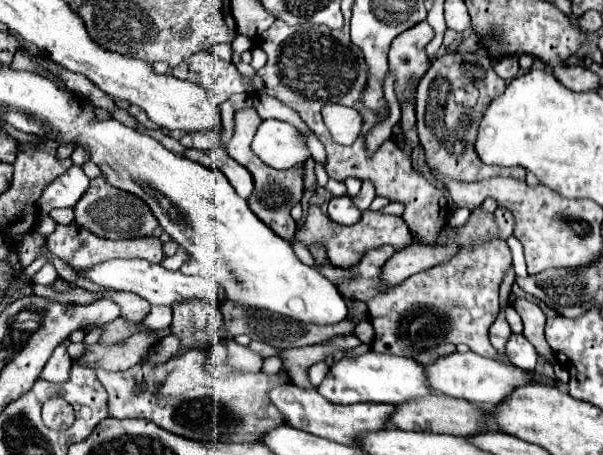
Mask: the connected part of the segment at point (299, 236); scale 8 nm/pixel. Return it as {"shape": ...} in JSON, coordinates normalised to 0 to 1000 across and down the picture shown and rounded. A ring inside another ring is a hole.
{"shape":[[[516,453],[509,466],[509,479],[506,479],[506,492],[489,510],[489,527],[506,536],[509,545],[536,541],[549,585],[585,589],[619,545],[645,536],[645,541],[655,541],[658,549],[665,549],[665,545],[678,541],[682,505],[675,501],[675,492],[668,488],[665,475],[648,475],[648,470],[635,470],[635,466],[622,466],[622,462],[605,462],[599,484],[585,497],[566,497],[566,492],[552,488],[539,466],[532,466],[529,453]]]}

